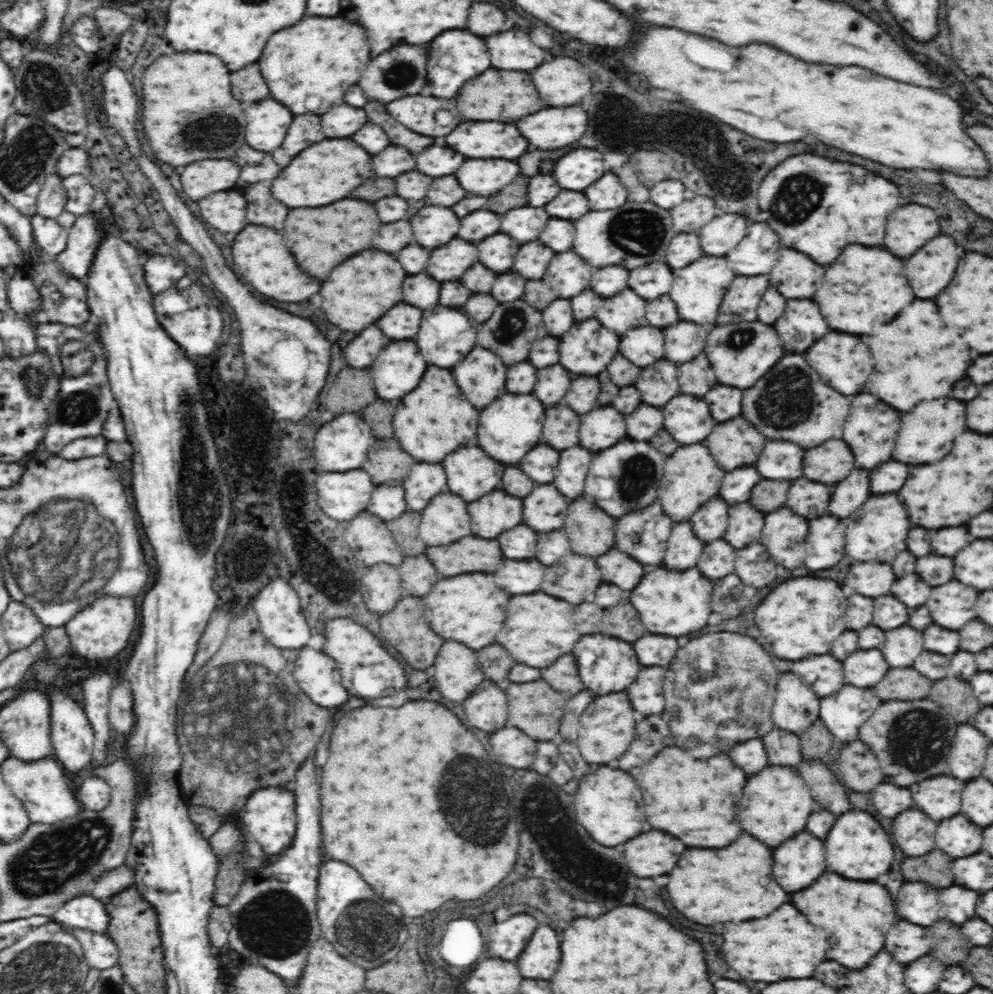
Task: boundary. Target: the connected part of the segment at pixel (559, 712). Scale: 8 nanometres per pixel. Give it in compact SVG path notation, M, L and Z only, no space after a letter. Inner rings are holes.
M534 680L528 684L510 684L506 688L506 696L510 706L508 726L522 728L522 732L530 735L532 740L556 740L558 735L556 732L560 732L560 720L564 720L564 706L566 706L566 698L560 692L554 692L546 680Z

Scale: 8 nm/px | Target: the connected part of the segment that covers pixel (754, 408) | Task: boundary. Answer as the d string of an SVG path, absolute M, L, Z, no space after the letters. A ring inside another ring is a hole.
M798 354L784 356L780 364L762 376L754 388L744 390L742 394L742 414L772 440L790 440L802 448L812 448L830 438L842 438L842 426L848 418L850 398L828 388L820 380L818 372ZM814 404L818 404L818 410L810 410Z

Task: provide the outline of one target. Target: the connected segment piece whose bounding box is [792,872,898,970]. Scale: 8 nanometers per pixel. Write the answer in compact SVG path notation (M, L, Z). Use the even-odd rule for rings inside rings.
M826 872L812 886L794 892L792 904L814 926L826 930L830 940L828 958L838 960L840 964L852 970L860 970L876 952L884 948L880 946L882 938L886 938L890 926L898 922L894 904L890 900L890 892L884 886L876 882L868 884L868 882L846 880L834 872Z

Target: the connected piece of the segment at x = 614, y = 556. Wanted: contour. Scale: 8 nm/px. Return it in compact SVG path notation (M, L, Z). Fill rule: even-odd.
M610 550L604 556L598 556L596 562L602 572L602 580L618 584L622 590L632 590L644 574L644 568L620 550Z

